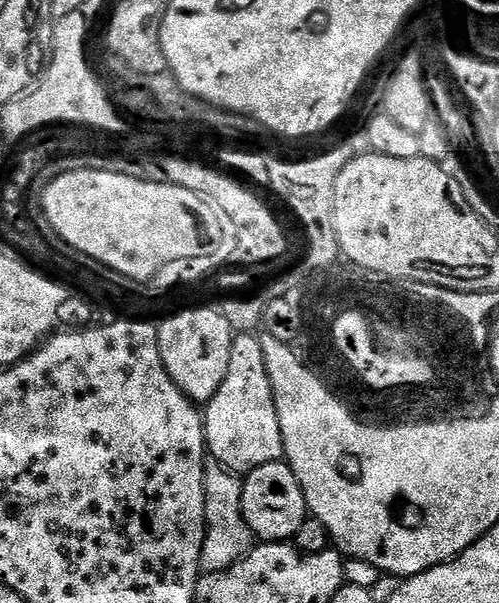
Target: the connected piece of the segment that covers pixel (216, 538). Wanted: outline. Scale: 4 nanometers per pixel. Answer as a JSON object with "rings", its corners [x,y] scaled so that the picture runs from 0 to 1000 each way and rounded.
{"rings":[[[423,763],[409,771],[407,794],[411,796],[411,862],[415,881],[403,909],[401,947],[435,952],[455,945],[475,929],[495,920],[507,904],[507,887],[483,842],[487,803],[481,788],[465,786],[437,766]]]}

